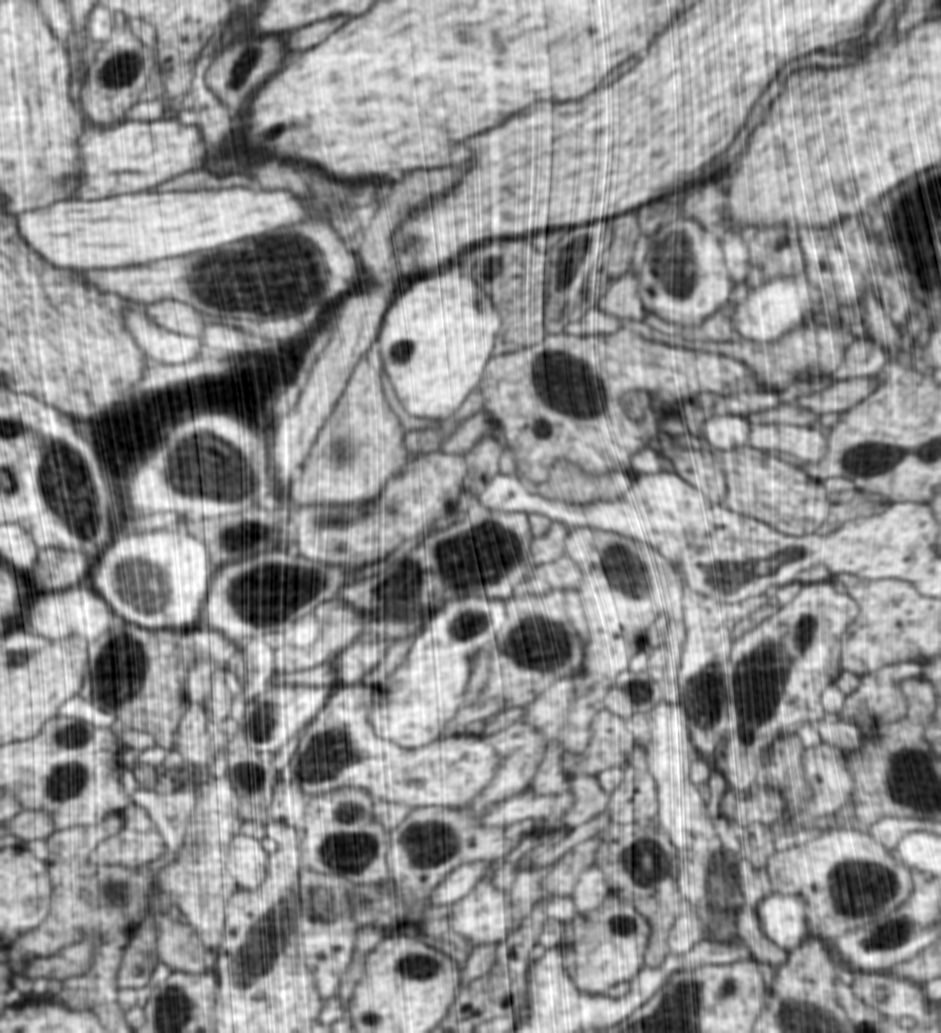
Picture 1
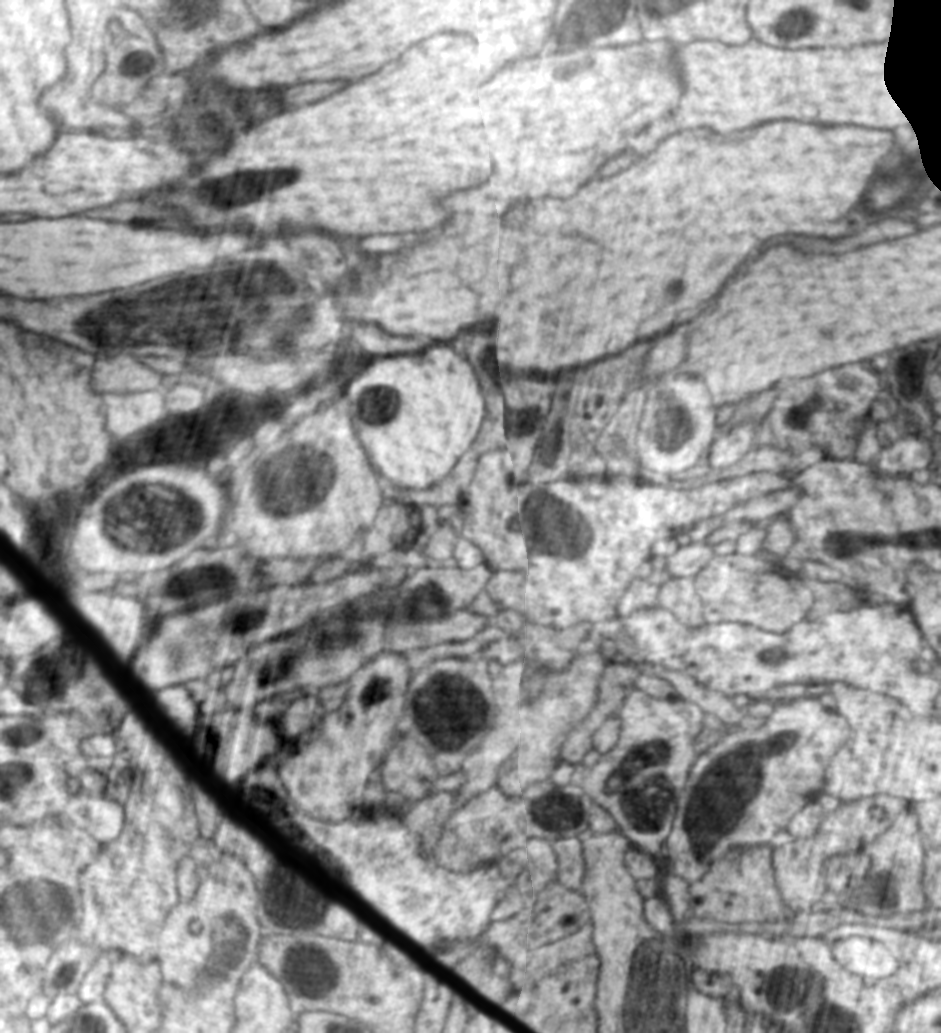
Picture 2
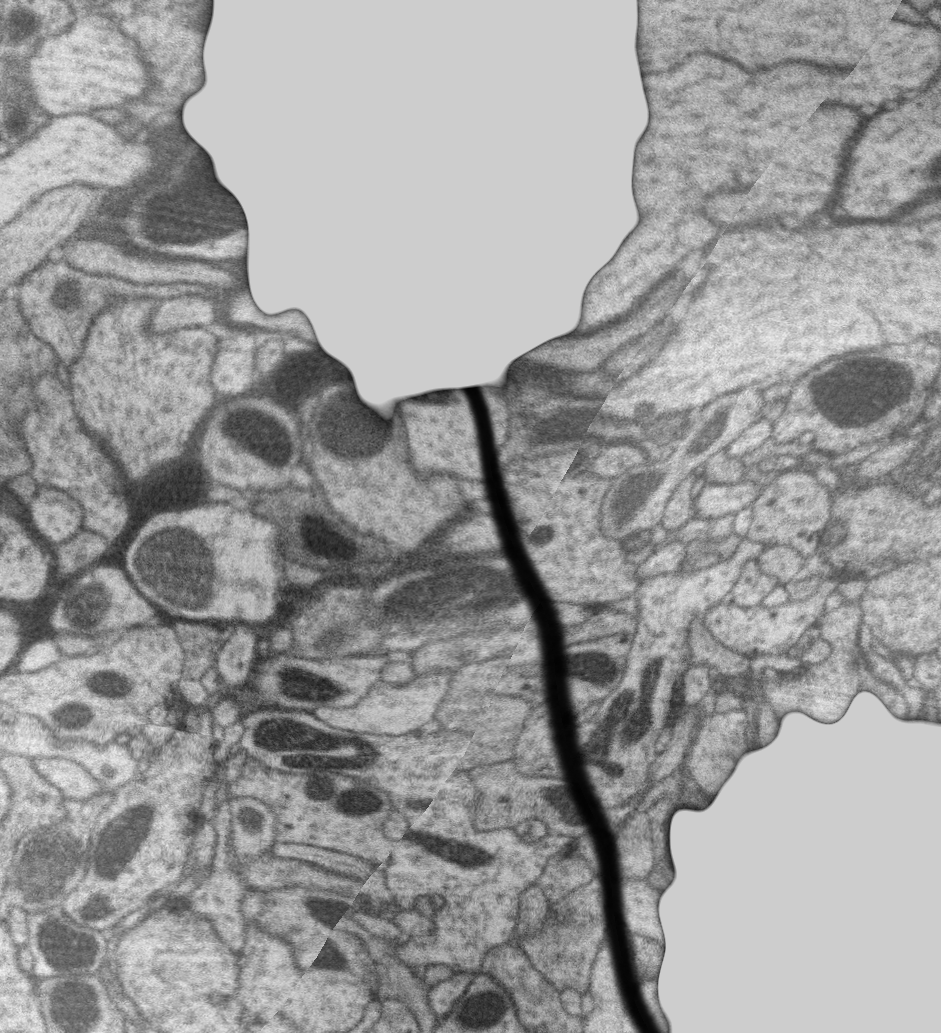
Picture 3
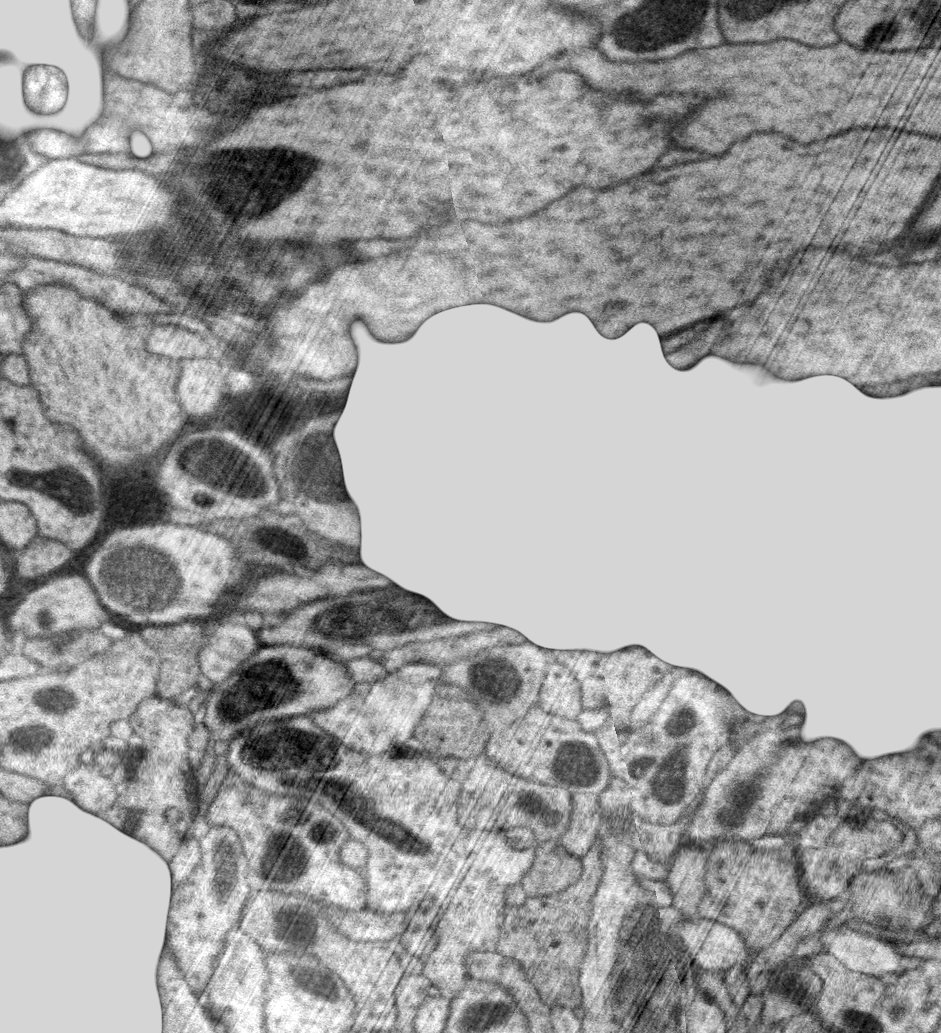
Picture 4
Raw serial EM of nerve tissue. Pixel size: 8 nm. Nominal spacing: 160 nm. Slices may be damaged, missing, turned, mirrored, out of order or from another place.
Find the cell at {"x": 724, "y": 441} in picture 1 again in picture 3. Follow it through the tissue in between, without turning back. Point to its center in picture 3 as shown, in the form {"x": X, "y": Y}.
{"x": 668, "y": 558}

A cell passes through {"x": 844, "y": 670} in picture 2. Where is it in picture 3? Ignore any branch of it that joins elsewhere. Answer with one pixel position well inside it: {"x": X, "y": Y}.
{"x": 753, "y": 632}

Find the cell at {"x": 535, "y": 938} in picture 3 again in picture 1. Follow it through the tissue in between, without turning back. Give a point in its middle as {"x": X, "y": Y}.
{"x": 640, "y": 864}

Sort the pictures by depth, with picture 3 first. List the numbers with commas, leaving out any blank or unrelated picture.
3, 4, 2, 1

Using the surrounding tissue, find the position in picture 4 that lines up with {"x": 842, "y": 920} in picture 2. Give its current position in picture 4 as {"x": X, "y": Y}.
{"x": 859, "y": 925}

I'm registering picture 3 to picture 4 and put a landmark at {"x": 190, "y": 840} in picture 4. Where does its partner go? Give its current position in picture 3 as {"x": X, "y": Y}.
{"x": 215, "y": 812}

